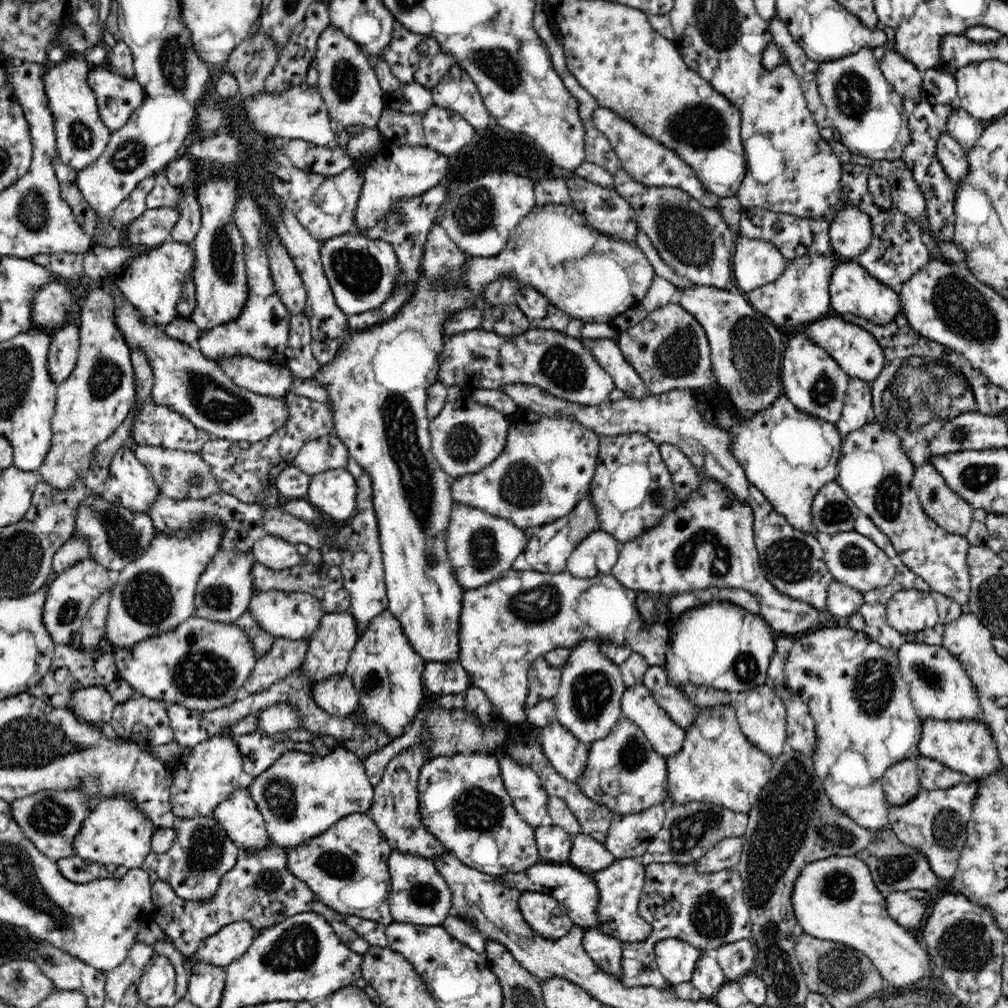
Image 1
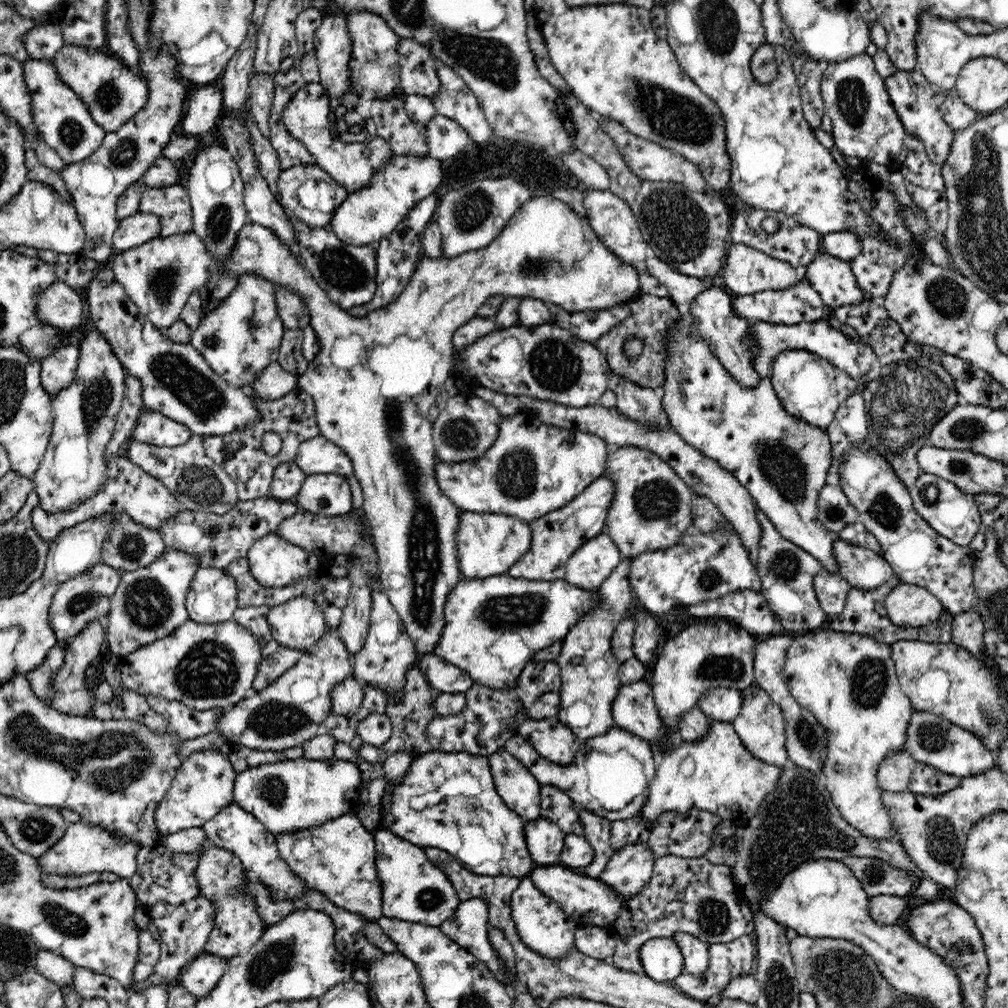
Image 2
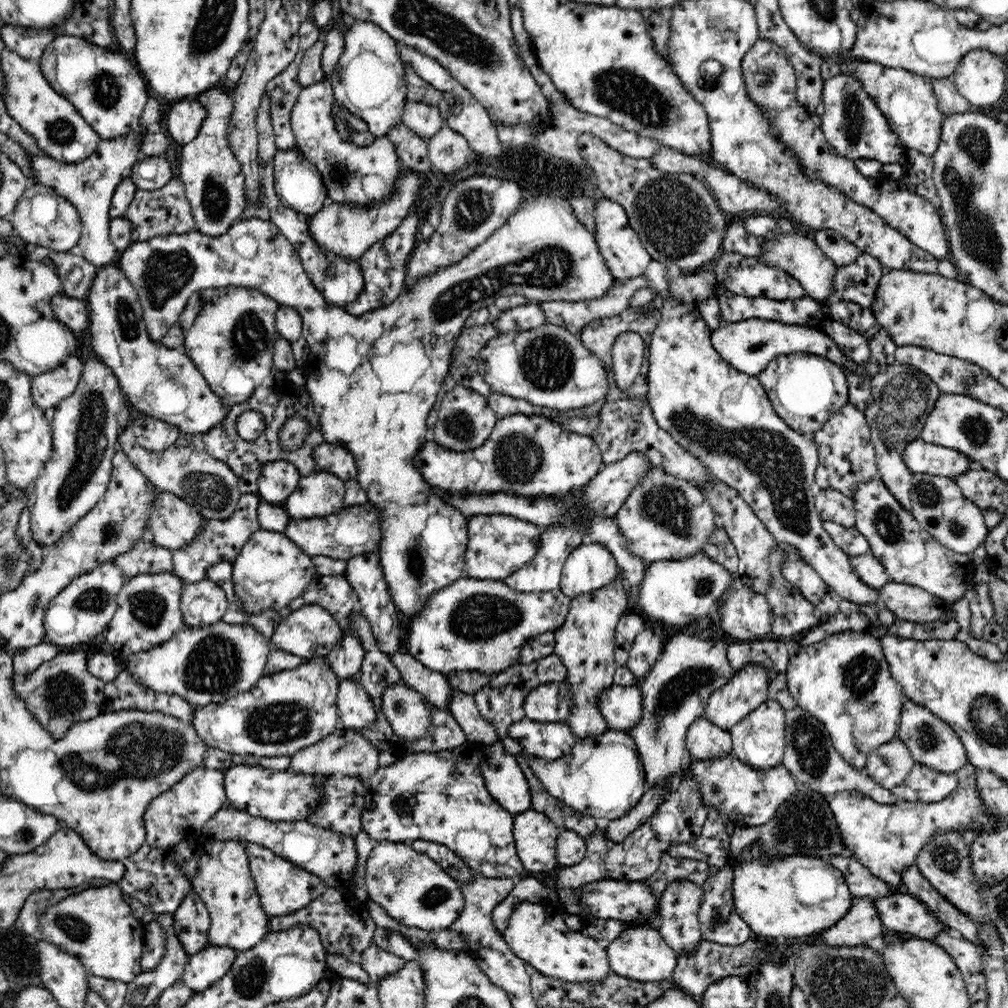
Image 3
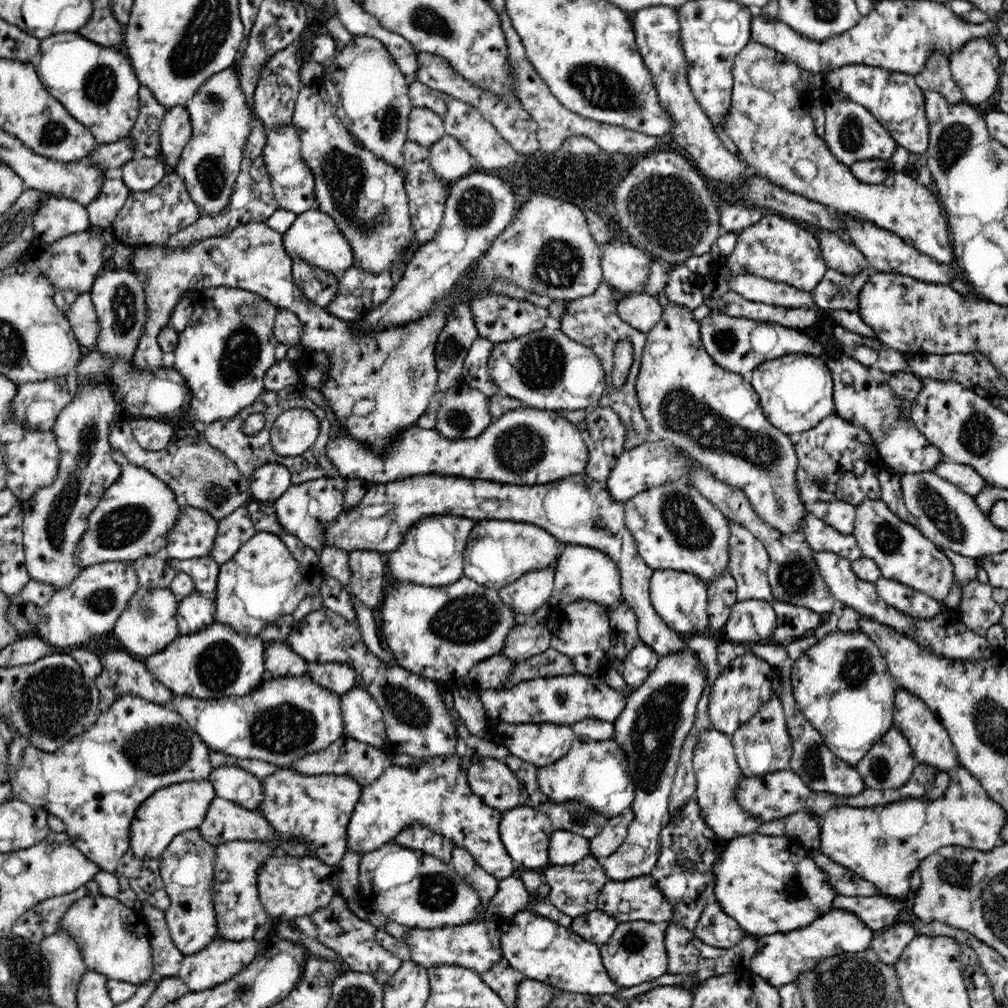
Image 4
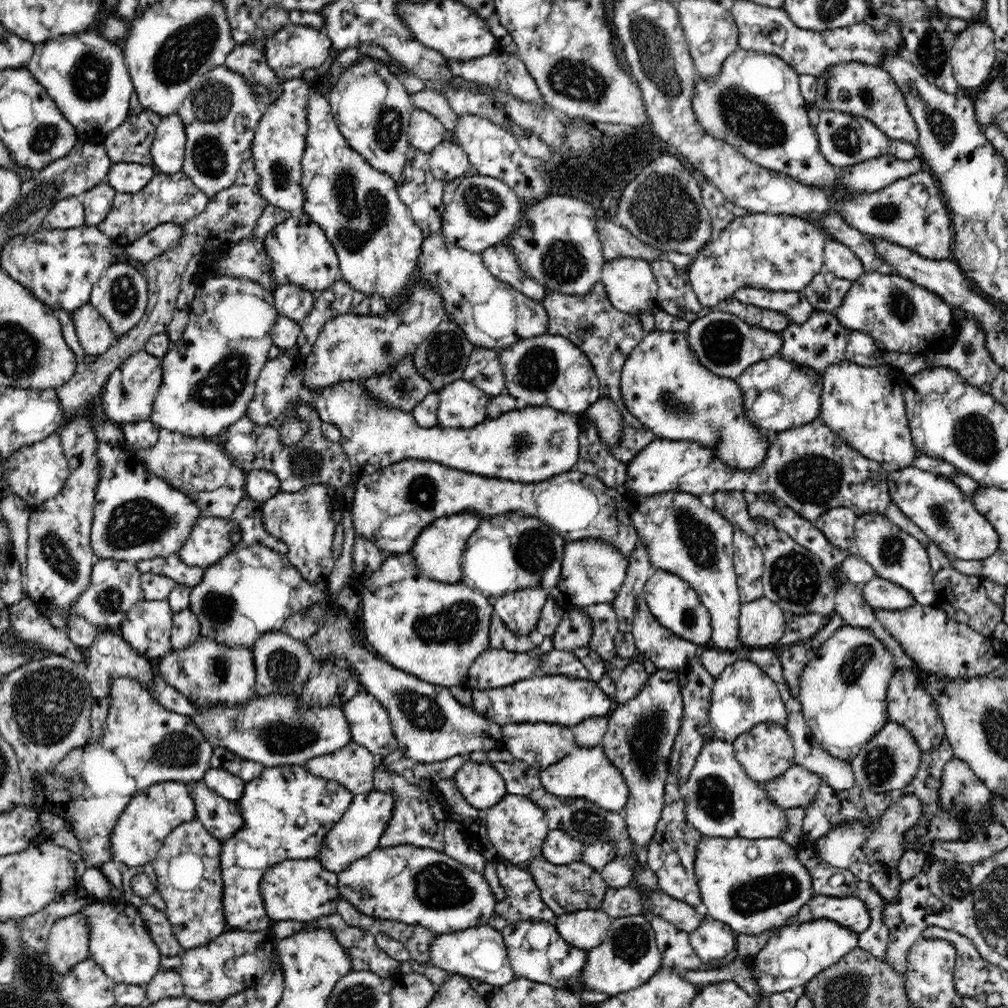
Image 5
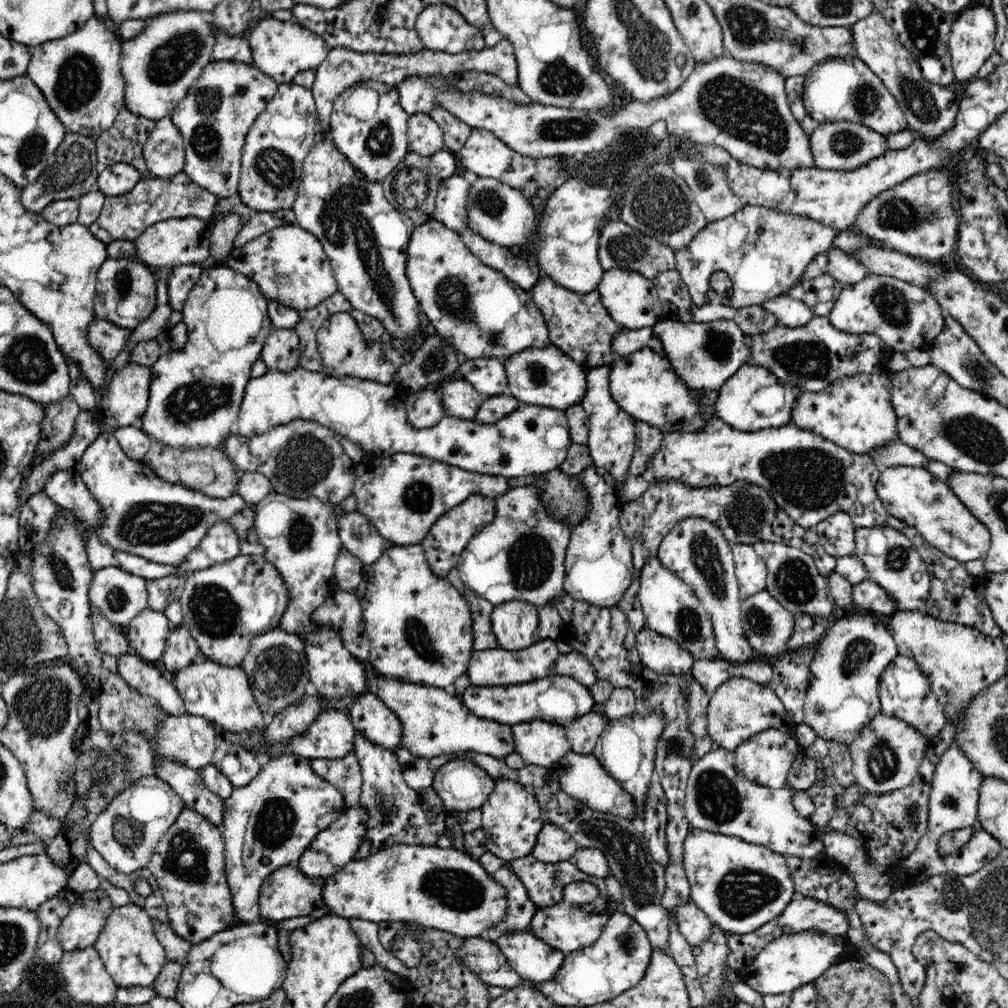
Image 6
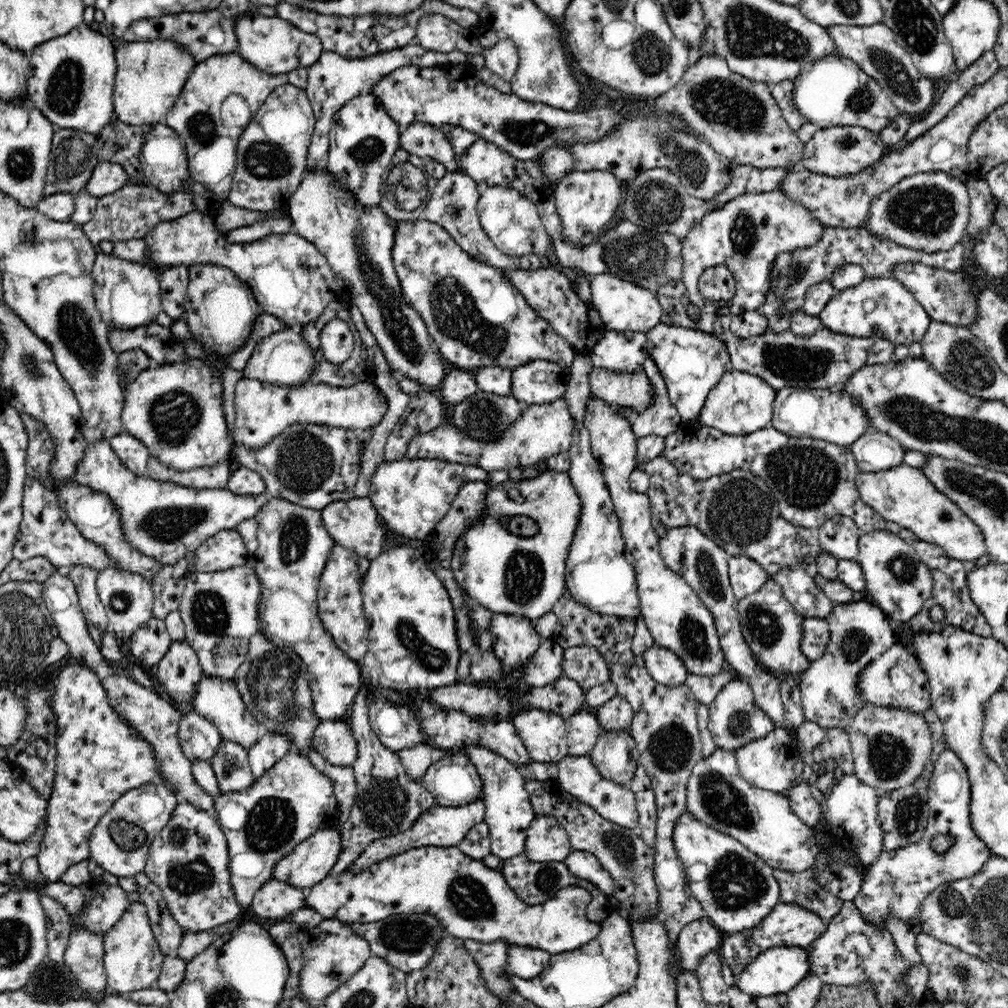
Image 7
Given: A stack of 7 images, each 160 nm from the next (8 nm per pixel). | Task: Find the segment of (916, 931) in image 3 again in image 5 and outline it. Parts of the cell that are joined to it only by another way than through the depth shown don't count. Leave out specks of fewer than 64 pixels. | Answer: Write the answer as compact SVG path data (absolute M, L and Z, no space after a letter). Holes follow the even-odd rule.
M814 895L806 904L800 906L794 916L788 918L786 924L778 928L822 919L834 921L857 933L864 932L870 926L870 915L860 899Z

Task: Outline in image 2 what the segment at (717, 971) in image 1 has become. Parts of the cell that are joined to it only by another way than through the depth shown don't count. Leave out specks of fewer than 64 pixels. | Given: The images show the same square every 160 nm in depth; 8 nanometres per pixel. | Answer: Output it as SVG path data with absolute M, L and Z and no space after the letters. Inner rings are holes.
M674 932L672 940L677 943L682 952L685 972L696 976L704 974L709 962L708 944L693 934L686 934L685 932Z

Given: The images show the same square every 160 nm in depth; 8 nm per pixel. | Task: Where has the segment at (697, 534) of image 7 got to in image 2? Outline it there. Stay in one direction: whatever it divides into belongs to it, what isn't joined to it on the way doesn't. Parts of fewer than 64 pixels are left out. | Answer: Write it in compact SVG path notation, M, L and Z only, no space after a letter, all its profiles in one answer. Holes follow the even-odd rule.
M632 445L609 447L606 470L603 474L609 476L615 482L616 487L606 517L605 531L618 547L622 558L633 559L646 551L670 548L683 541L686 533L695 530L692 526L693 518L691 517L691 500L694 491L657 454Z

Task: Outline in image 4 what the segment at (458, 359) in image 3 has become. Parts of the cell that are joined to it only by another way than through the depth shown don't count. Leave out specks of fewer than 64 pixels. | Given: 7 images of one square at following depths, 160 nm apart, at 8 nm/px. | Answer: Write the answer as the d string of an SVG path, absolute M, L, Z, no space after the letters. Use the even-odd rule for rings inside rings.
M478 337L466 355L462 371L461 380L482 391L487 397L502 394L498 385L491 381L489 373L489 356L494 345Z

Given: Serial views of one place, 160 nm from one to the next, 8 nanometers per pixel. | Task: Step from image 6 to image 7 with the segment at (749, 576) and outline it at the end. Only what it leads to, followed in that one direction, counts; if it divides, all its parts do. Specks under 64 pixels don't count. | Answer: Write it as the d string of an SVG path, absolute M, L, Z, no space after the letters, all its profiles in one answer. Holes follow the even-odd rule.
M747 556L728 558L728 576L734 597L739 601L745 596L760 590L770 575L762 566Z

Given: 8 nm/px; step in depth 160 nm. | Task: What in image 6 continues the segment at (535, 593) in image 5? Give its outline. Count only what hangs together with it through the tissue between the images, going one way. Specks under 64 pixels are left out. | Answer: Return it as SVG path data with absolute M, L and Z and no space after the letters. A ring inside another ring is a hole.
M524 601L496 605L490 614L492 633L498 647L522 650L537 643L539 635L538 607Z

